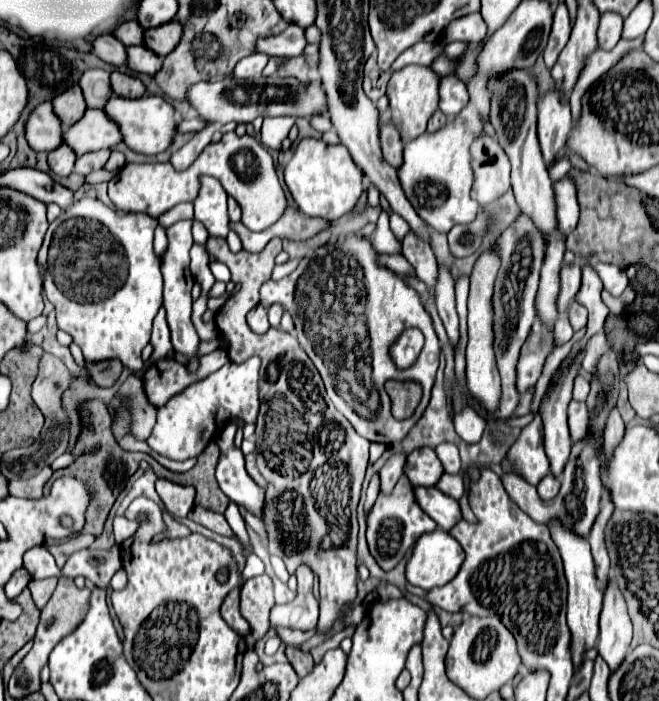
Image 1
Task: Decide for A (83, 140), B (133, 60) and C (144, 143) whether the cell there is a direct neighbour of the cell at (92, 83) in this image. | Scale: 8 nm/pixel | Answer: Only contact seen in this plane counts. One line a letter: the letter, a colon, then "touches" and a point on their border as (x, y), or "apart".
A: touches (94, 107)
B: apart
C: touches (106, 100)

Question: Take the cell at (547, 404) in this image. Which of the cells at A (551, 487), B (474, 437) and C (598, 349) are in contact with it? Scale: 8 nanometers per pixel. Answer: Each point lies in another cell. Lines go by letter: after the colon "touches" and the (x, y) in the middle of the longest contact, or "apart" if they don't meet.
A: touches (553, 475)
B: apart
C: touches (580, 361)

